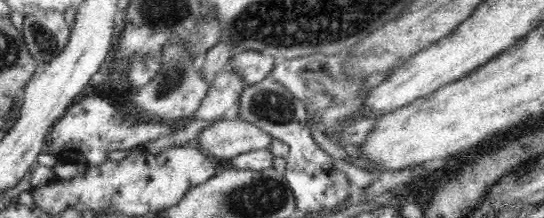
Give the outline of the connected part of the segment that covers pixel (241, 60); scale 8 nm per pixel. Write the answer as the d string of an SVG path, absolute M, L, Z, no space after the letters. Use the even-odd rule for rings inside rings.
M242 50L234 53L227 70L238 74L247 85L260 83L264 78L270 78L276 61L271 56L252 50Z

